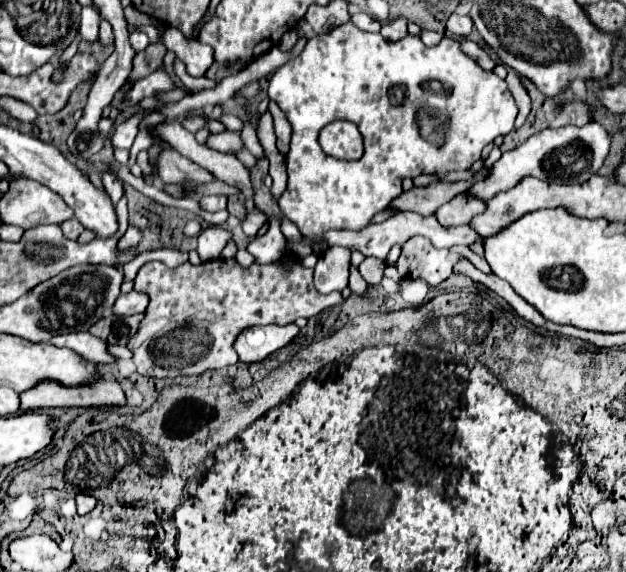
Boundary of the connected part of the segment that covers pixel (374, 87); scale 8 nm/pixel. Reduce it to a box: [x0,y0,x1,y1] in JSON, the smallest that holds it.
[268,22,518,236]

